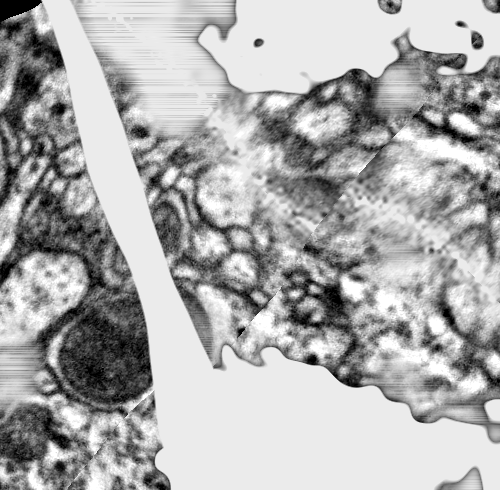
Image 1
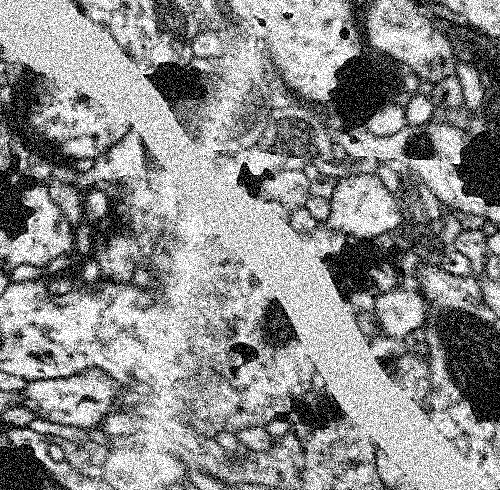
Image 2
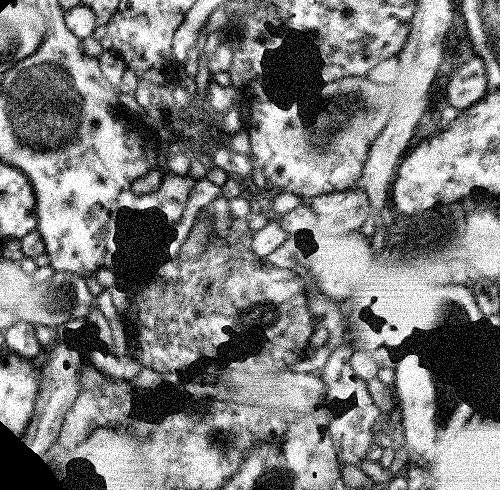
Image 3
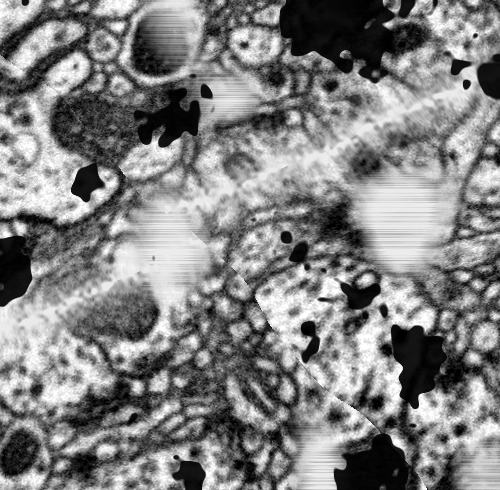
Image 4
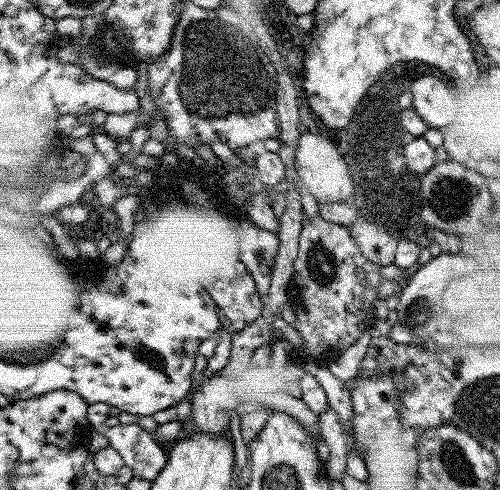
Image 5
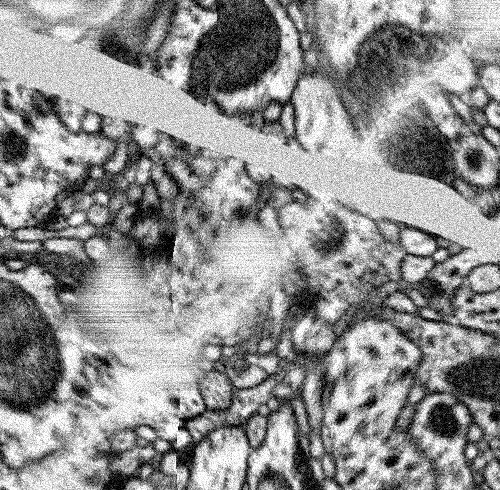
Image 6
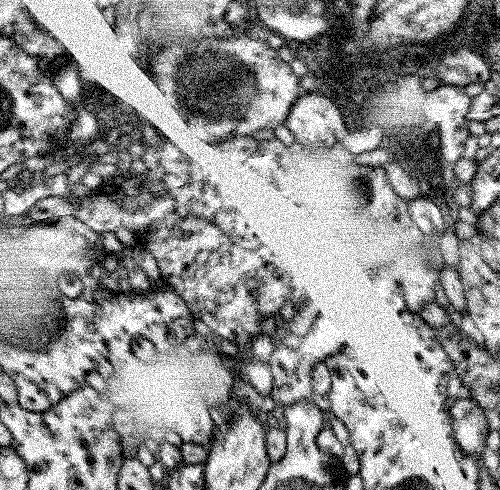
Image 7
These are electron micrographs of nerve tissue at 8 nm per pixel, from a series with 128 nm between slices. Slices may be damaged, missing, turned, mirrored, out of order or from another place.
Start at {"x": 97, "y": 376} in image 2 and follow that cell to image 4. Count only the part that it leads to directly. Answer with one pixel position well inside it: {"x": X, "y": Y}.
{"x": 461, "y": 428}

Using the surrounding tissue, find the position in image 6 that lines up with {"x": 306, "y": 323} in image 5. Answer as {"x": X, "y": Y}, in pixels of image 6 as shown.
{"x": 304, "y": 302}

